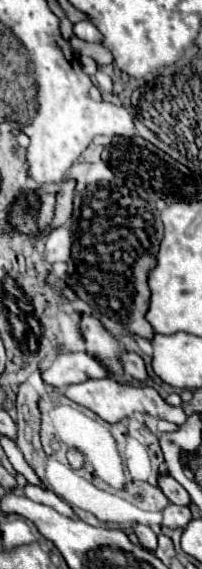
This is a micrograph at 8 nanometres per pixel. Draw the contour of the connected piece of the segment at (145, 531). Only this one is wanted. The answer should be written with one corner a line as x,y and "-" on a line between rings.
135,524
135,534
137,534
137,538
139,538
139,544
141,546
145,546
147,550
155,550
157,548
157,534
149,528
149,526
145,526
145,524

